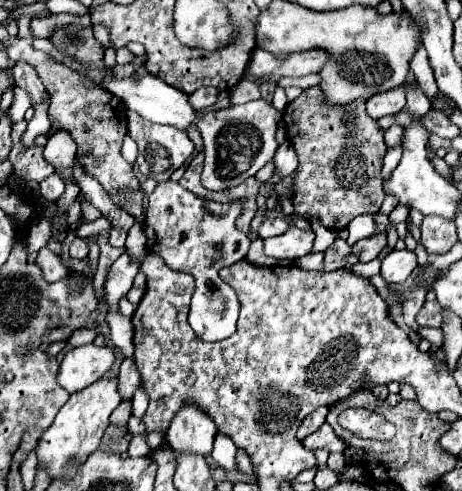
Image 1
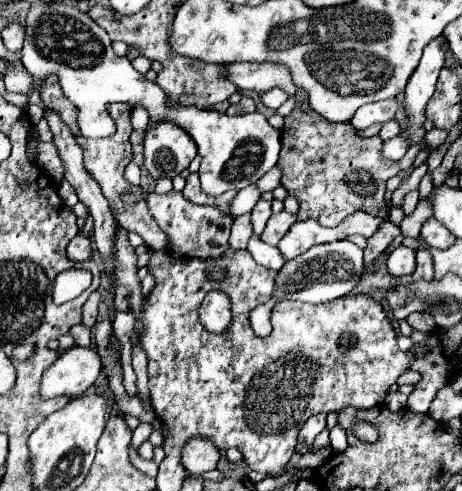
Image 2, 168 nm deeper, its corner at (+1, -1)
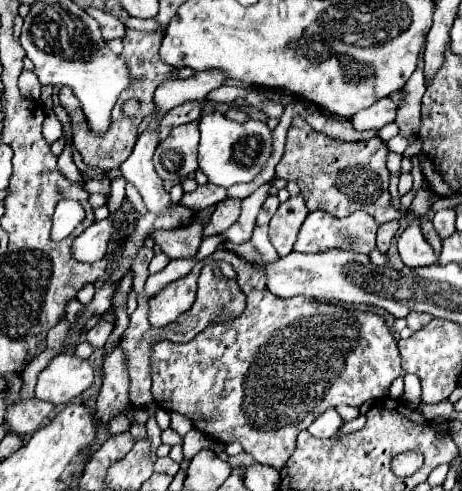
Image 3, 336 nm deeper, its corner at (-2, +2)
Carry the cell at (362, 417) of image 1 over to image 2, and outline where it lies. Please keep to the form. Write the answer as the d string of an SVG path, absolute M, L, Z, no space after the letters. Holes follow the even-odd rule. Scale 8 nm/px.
M356 421L354 423L354 433L360 441L366 441L366 443L374 443L380 439L380 433L378 433L378 427L368 423L368 421Z

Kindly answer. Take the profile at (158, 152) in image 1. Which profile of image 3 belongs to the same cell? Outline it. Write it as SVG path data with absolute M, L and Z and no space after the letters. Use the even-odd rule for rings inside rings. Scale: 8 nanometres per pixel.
M199 120L177 126L171 130L165 142L155 150L153 164L155 172L163 180L183 182L189 178L197 166L197 146L199 146Z

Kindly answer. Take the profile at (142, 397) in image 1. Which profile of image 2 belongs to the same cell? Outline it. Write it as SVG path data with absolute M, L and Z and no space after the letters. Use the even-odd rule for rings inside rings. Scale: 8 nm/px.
M140 423L140 425L134 429L134 433L132 433L132 443L134 443L134 447L140 447L140 443L150 437L150 433L152 433L152 427Z

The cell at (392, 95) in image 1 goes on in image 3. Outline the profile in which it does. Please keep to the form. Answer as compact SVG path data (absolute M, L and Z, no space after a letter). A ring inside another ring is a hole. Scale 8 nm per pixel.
M383 98L383 100L377 100L371 108L365 108L361 112L357 112L351 118L351 124L359 132L379 130L385 124L391 124L395 120L395 112L397 112L397 106L389 98Z

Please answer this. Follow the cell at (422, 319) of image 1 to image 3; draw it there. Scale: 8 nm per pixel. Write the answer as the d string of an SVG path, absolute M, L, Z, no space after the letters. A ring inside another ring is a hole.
M409 314L407 316L407 326L413 330L413 332L417 332L417 330L421 330L425 324L429 324L431 322L431 314Z

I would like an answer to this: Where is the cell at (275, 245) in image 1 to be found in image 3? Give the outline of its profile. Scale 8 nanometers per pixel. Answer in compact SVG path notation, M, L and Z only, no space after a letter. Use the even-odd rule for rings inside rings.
M315 210L303 222L299 240L295 242L293 250L307 254L307 252L325 252L331 248L339 248L339 250L353 250L369 256L375 250L375 234L377 234L377 222L367 212L353 212L345 218L335 218L329 212Z

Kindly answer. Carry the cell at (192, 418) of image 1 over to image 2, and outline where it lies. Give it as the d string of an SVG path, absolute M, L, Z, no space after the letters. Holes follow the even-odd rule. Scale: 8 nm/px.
M192 437L182 449L182 465L188 473L202 475L216 467L220 455L218 449L204 437Z

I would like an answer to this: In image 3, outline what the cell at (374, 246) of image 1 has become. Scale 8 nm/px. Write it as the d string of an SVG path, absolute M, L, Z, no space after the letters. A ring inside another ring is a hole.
M385 222L379 226L379 232L377 232L377 248L381 252L387 252L389 250L389 244L393 240L393 236L397 234L399 230L399 222Z

